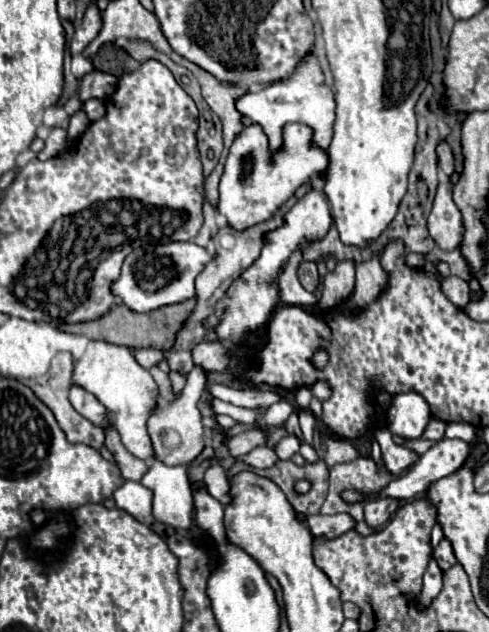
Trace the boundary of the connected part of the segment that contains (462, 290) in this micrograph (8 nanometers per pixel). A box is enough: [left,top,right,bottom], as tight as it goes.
[443,284,471,308]

